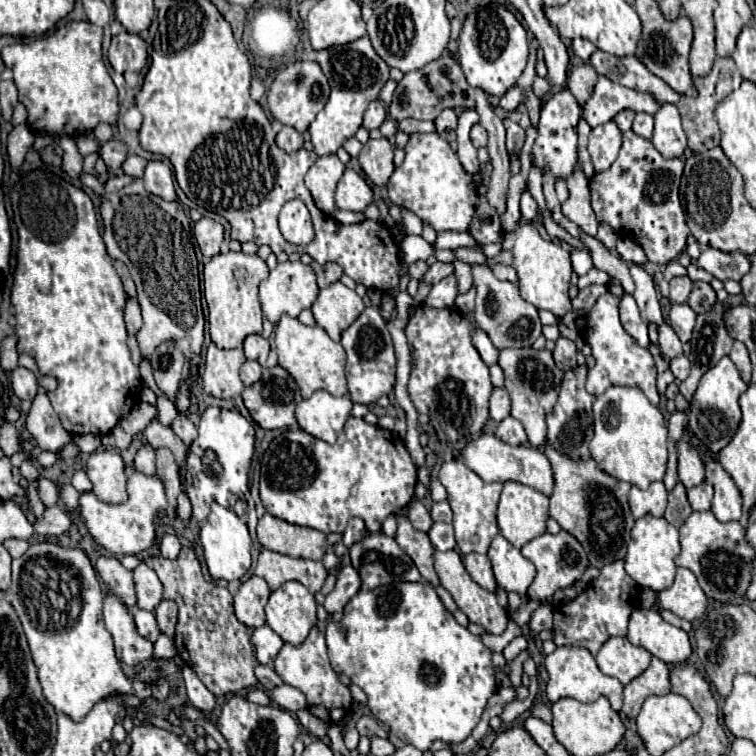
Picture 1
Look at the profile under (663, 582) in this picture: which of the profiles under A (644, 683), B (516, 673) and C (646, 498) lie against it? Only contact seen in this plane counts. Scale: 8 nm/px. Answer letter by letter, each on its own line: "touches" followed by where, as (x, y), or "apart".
A: apart
B: apart
C: touches (650, 515)

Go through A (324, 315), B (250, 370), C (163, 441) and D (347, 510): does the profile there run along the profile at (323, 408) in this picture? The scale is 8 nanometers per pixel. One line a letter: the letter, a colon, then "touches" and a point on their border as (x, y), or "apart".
A: apart
B: apart
C: apart
D: touches (322, 439)

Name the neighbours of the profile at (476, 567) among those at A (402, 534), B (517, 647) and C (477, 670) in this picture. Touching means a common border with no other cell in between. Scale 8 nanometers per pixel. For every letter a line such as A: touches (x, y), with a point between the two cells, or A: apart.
A: apart
B: apart
C: apart

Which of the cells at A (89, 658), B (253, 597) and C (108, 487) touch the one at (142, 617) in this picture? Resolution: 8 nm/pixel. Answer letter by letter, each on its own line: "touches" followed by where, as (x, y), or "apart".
A: apart
B: apart
C: apart

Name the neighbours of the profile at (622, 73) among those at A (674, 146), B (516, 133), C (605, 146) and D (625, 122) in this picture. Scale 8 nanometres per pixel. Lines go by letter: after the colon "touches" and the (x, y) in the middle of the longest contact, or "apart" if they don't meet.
A: touches (670, 103)
B: apart
C: apart
D: apart

